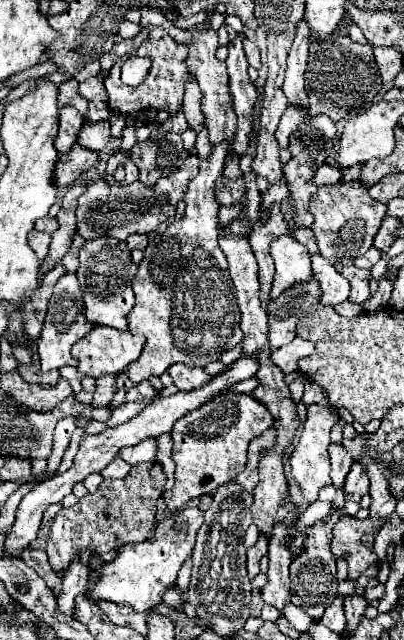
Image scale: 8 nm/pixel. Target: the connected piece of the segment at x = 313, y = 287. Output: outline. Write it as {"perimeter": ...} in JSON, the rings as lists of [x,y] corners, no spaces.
{"perimeter":[[[316,277],[308,283],[294,285],[292,289],[284,291],[268,305],[268,329],[270,329],[270,345],[282,347],[290,343],[296,333],[296,323],[300,317],[312,313],[318,307],[320,287]]]}

